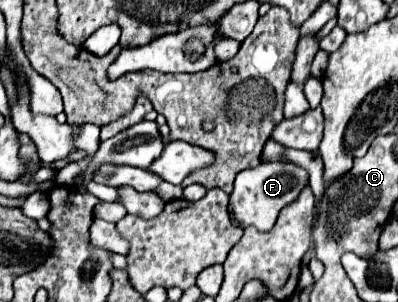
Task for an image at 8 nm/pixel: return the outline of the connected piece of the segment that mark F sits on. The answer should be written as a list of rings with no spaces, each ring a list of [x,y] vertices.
[[[261,163],[253,169],[245,169],[243,173],[237,175],[235,179],[235,189],[229,199],[229,209],[231,209],[231,219],[235,225],[249,227],[255,225],[259,231],[269,231],[277,215],[283,207],[291,205],[299,193],[307,187],[309,175],[303,167],[293,165],[293,163]]]

